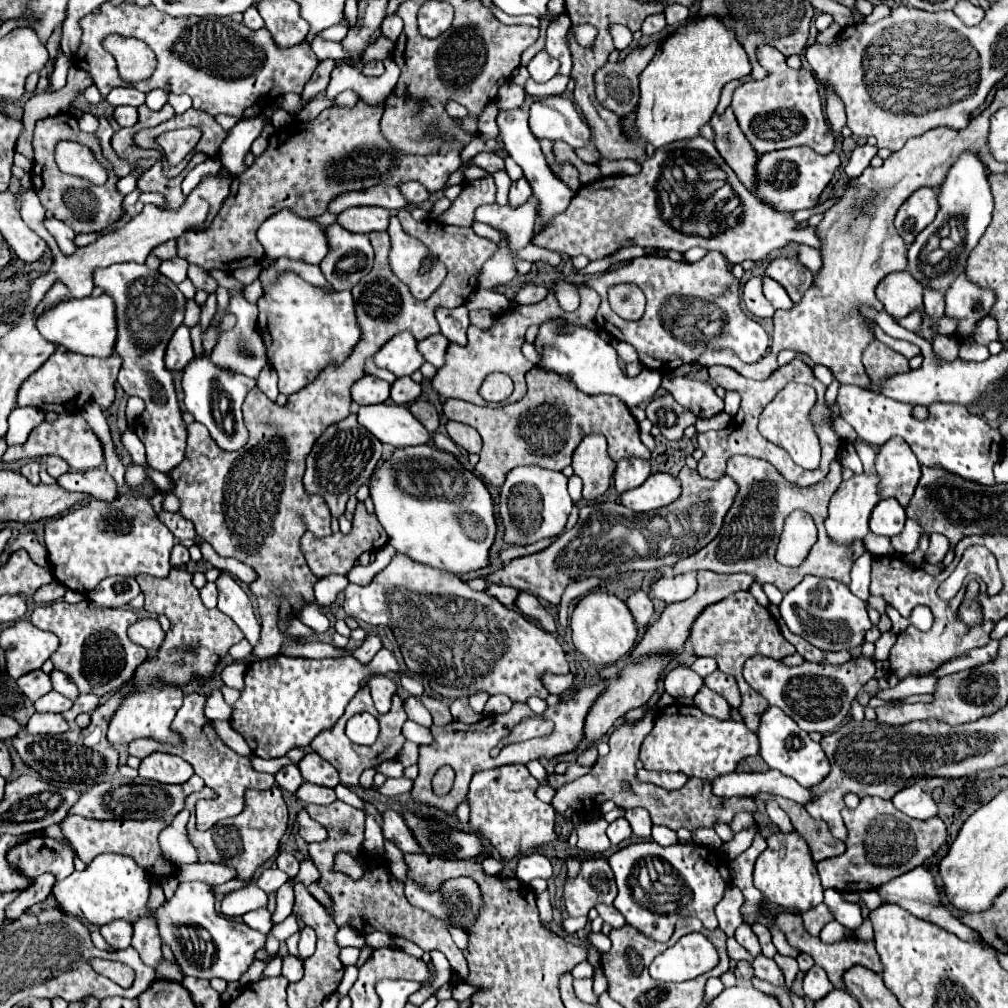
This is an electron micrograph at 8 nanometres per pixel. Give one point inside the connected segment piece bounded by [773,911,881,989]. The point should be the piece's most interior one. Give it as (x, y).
(837, 958)

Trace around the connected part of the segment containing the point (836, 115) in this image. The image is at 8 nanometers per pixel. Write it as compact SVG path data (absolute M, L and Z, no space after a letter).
M827 95L827 119L831 123L831 129L833 133L837 135L837 139L843 139L841 135L841 129L845 127L845 107L843 103L833 97L833 95Z

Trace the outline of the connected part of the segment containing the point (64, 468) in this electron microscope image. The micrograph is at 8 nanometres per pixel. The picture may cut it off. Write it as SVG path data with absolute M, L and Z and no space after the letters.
M47 457L45 465L47 465L47 473L49 473L51 477L55 477L55 479L69 471L69 465L67 465L61 457Z

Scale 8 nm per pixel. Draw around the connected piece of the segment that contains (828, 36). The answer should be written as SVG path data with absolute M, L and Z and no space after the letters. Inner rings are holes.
M831 23L831 27L827 27L825 31L821 31L821 33L817 33L817 43L819 45L833 45L833 43L837 43L837 35L839 35L839 31L841 31L841 27L839 27L839 23Z

